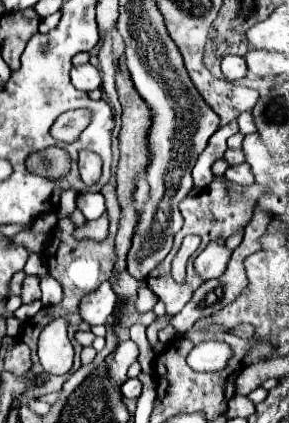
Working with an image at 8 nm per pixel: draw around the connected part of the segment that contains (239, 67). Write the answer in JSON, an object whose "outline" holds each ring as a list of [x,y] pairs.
{"outline":[[[226,55],[222,59],[222,71],[224,71],[224,75],[226,75],[228,81],[244,79],[246,73],[248,73],[246,59],[244,57],[238,57],[238,55]]]}

